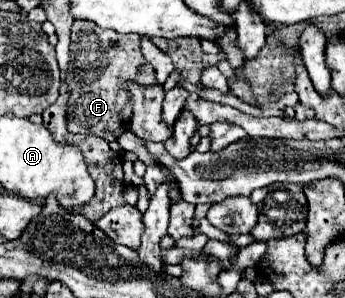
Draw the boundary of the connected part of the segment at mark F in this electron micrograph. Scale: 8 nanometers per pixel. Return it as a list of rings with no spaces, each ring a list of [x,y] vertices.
[[[75,20],[71,28],[71,60],[69,60],[69,90],[71,98],[67,104],[69,132],[73,134],[95,134],[113,142],[121,132],[127,130],[131,108],[125,92],[127,80],[135,78],[139,84],[155,84],[155,72],[143,60],[139,52],[137,34],[119,34],[103,30],[91,22]]]

